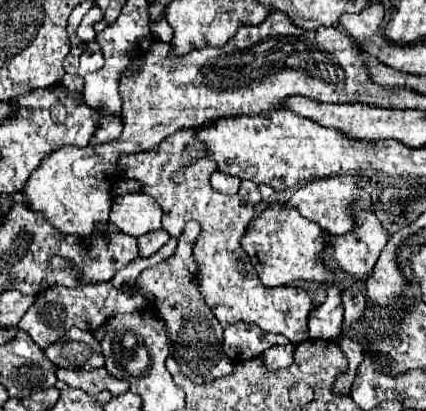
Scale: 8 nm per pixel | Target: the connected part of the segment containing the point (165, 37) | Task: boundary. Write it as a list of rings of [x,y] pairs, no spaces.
[[[161,17],[161,21],[151,21],[151,33],[153,33],[153,37],[155,39],[159,39],[159,41],[165,41],[165,43],[169,43],[171,41],[171,37],[173,37],[173,29],[167,25],[167,21]]]

